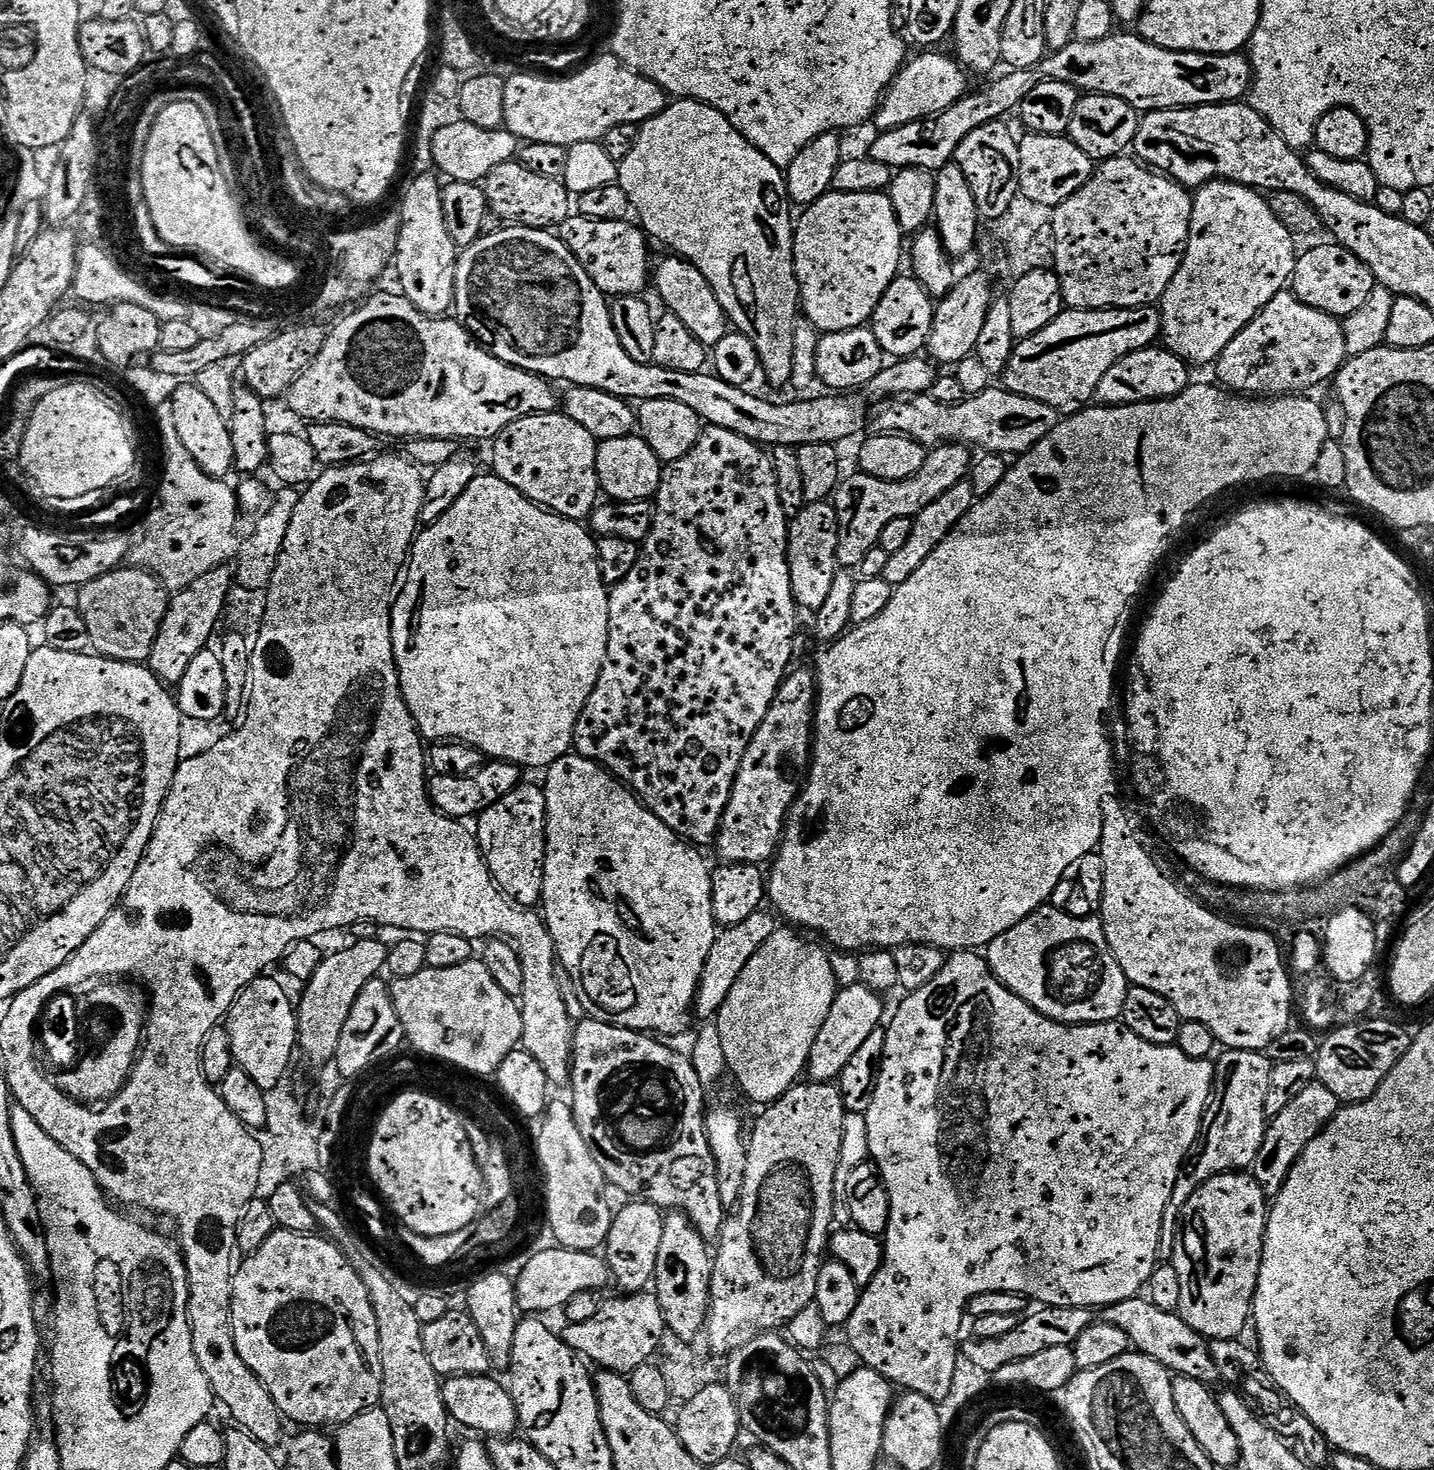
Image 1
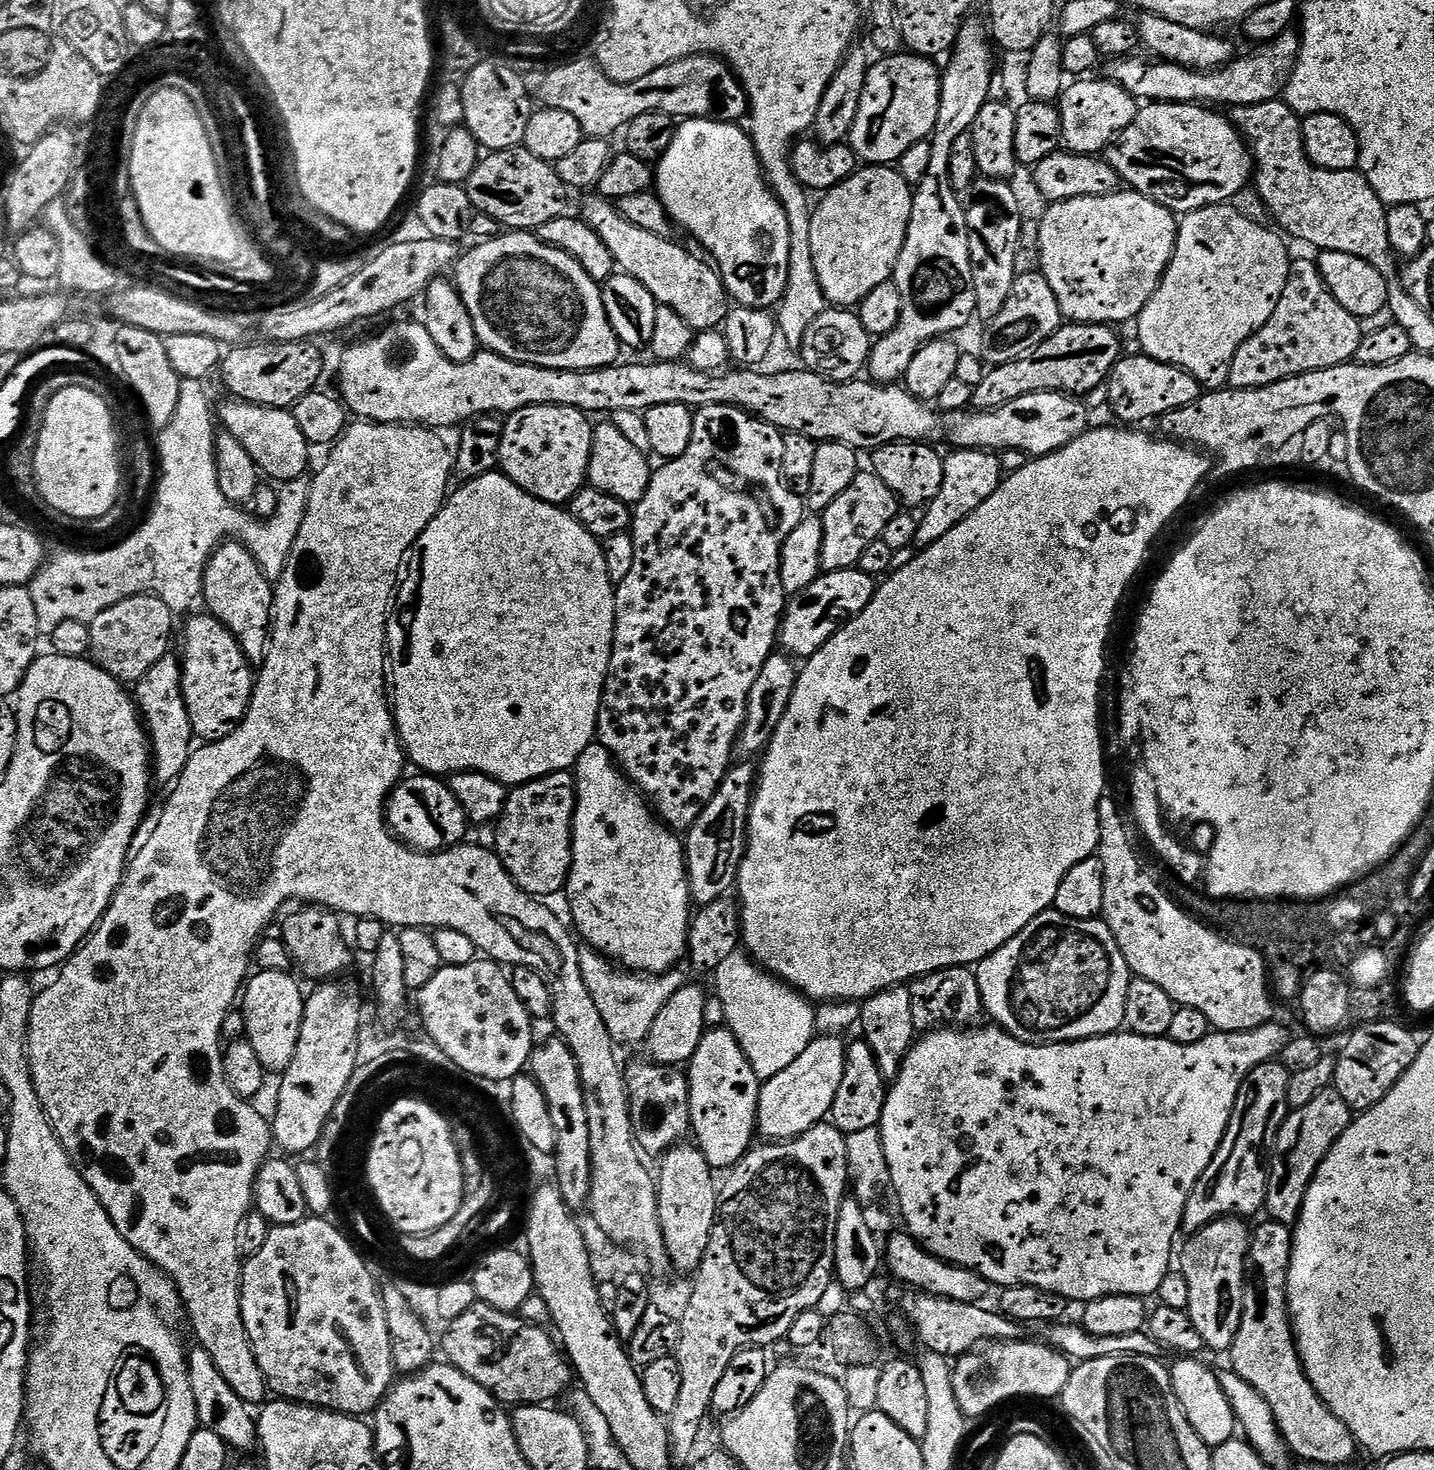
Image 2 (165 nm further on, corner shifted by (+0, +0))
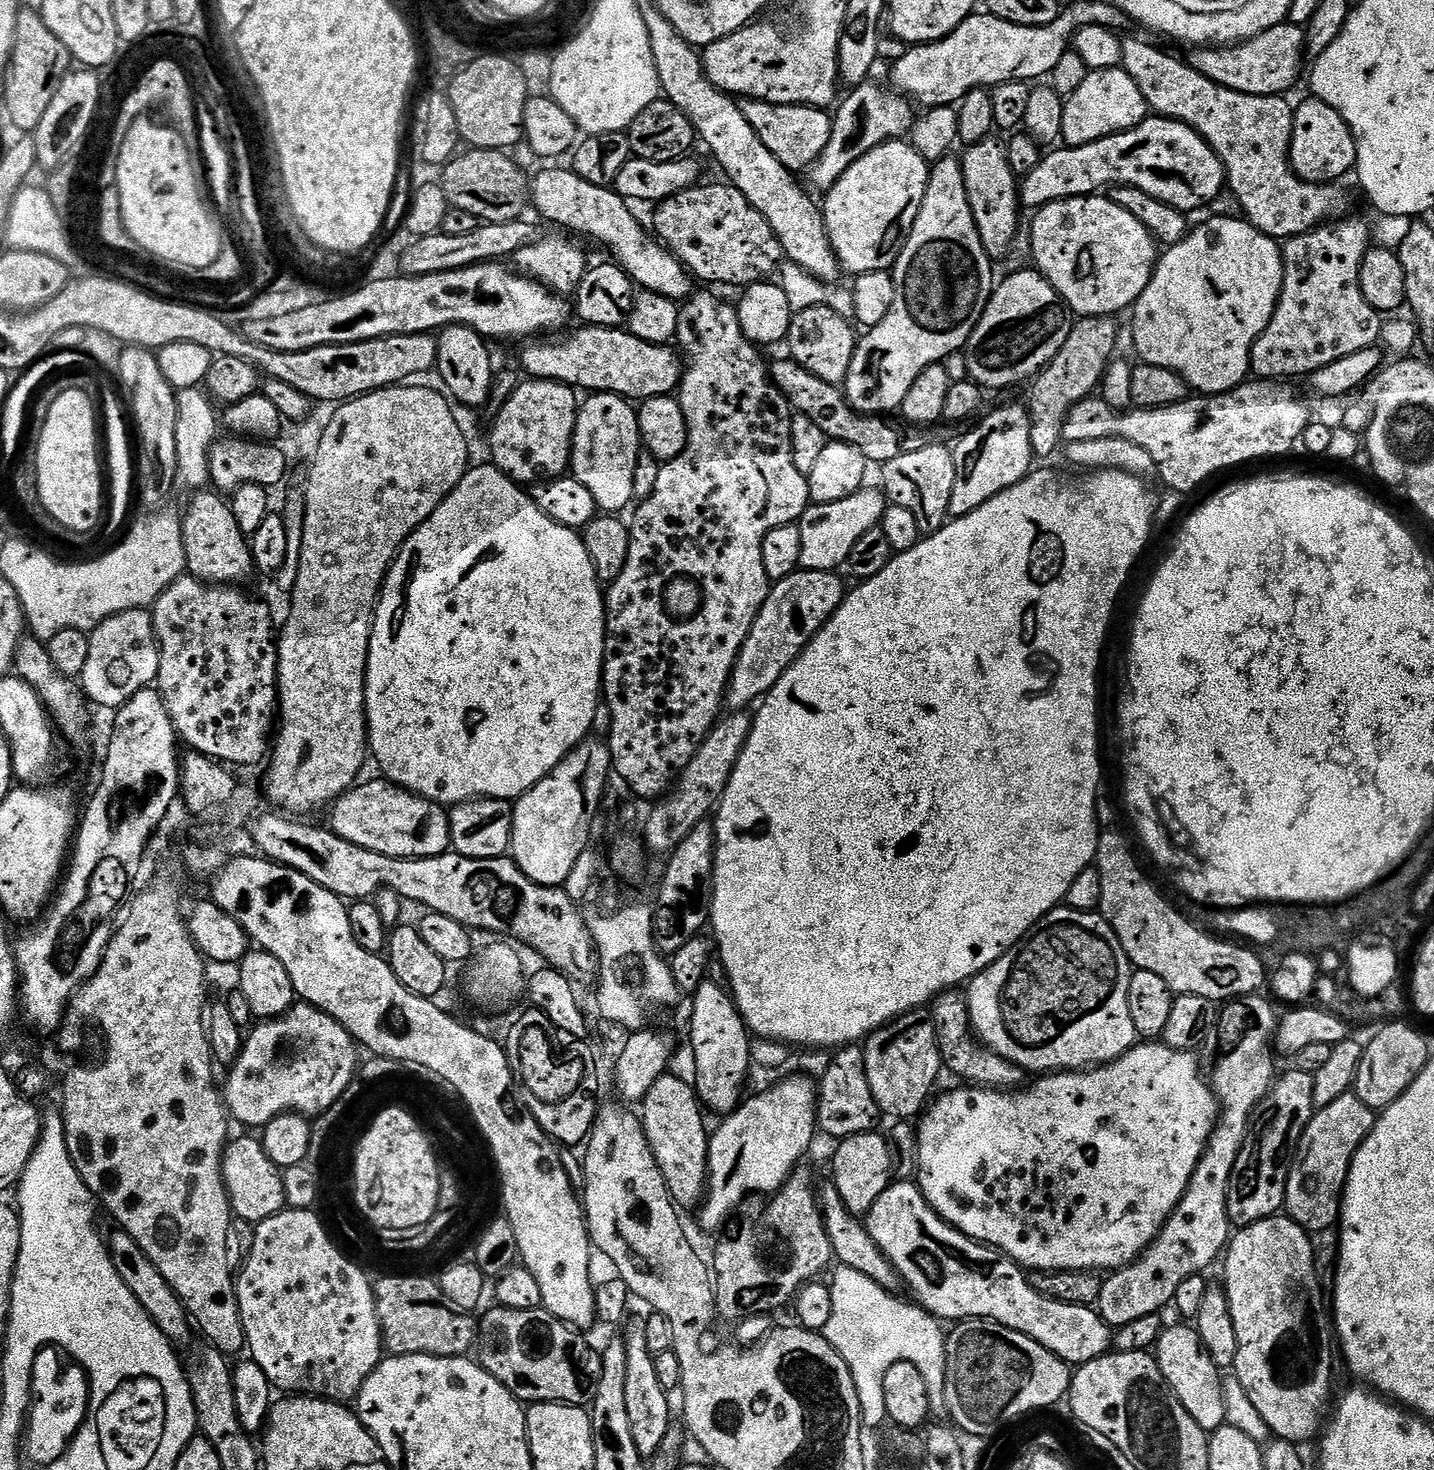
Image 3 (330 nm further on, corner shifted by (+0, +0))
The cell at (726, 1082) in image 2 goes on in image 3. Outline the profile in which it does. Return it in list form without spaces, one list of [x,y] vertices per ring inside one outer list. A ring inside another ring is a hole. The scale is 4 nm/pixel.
[[[707,980],[692,994],[690,1048],[694,1060],[692,1084],[697,1096],[709,1111],[727,1114],[741,1103],[743,1097],[742,1090],[752,1067],[752,1038],[736,1009],[736,1001],[729,991],[721,988],[714,980]]]

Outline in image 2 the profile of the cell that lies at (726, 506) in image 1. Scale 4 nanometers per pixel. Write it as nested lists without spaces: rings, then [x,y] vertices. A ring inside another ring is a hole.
[[[707,404],[704,408],[695,409],[690,446],[686,446],[682,455],[664,460],[661,468],[657,467],[653,471],[648,489],[634,505],[630,529],[634,542],[634,564],[630,566],[630,574],[626,574],[626,578],[622,578],[622,582],[614,588],[616,629],[612,635],[612,657],[608,663],[608,677],[604,680],[604,693],[596,719],[596,735],[599,744],[606,746],[629,781],[650,801],[659,819],[673,830],[691,828],[698,814],[702,814],[724,781],[724,775],[733,763],[737,736],[747,710],[750,686],[754,686],[754,678],[758,678],[762,666],[773,655],[778,644],[780,617],[784,615],[786,603],[786,593],[780,581],[780,551],[784,539],[806,515],[805,501],[791,492],[782,474],[784,437],[785,433],[781,429],[767,424],[750,412],[735,408],[733,404]]]

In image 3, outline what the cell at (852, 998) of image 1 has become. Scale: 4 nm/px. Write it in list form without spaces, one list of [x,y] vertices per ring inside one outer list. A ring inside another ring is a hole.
[[[792,1076],[761,1096],[748,1098],[727,1113],[708,1138],[708,1186],[699,1209],[700,1224],[708,1232],[722,1227],[724,1219],[747,1196],[755,1192],[776,1193],[799,1165],[796,1163],[803,1158],[812,1139],[818,1136],[815,1079]]]

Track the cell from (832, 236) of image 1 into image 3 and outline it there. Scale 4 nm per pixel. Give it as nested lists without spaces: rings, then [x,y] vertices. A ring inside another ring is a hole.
[[[907,139],[887,140],[858,158],[850,170],[840,175],[836,185],[827,189],[825,196],[828,197],[822,200],[824,221],[830,246],[845,273],[852,272],[851,275],[857,277],[871,272],[887,272],[895,266],[900,247],[904,245],[904,237],[914,226],[914,218],[918,218],[918,210],[926,194],[929,171],[929,161],[924,160]]]

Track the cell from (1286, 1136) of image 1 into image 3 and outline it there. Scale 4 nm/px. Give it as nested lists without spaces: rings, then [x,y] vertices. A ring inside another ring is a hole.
[[[1353,1091],[1342,1094],[1342,1098],[1330,1102],[1330,1106],[1313,1111],[1306,1130],[1302,1130],[1300,1140],[1296,1143],[1292,1159],[1288,1165],[1286,1178],[1286,1194],[1283,1211],[1291,1216],[1298,1226],[1302,1226],[1309,1234],[1324,1232],[1327,1228],[1335,1229],[1340,1217],[1340,1199],[1344,1196],[1344,1187],[1348,1181],[1348,1171],[1352,1165],[1354,1154],[1362,1146],[1362,1142],[1374,1130],[1377,1113],[1366,1106]]]

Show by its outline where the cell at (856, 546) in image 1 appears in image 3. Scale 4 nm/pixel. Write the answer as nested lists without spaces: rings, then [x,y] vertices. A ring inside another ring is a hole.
[[[865,486],[860,491],[842,498],[842,502],[826,502],[809,506],[798,523],[802,534],[802,558],[800,568],[810,572],[831,572],[847,565],[854,542],[866,534],[866,530],[877,527],[884,517],[886,497],[879,487]]]

